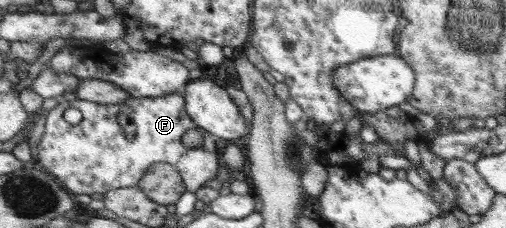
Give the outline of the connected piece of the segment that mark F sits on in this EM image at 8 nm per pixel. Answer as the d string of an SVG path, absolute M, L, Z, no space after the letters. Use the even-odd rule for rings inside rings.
M178 92L161 97L134 97L122 104L102 104L77 98L75 101L61 99L57 107L54 107L47 116L45 132L39 144L39 157L48 173L56 175L62 185L66 186L74 194L108 194L112 190L121 188L138 187L150 166L160 162L168 162L178 167L186 181L188 190L196 192L206 182L216 180L220 176L220 152L218 152L218 136L206 130L198 124L187 109L187 100L184 92ZM70 108L78 108L83 113L83 119L78 124L70 124L64 114ZM120 114L128 116L125 126L120 124ZM190 130L198 130L204 137L204 144L200 148L188 148L184 144L184 136Z

